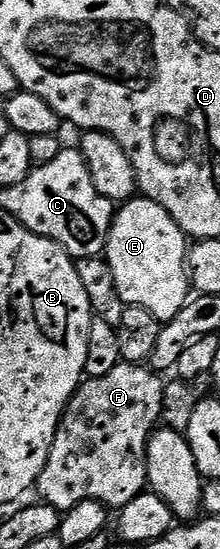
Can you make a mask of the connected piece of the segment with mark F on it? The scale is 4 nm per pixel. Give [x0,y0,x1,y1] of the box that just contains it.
[37,362,165,514]

